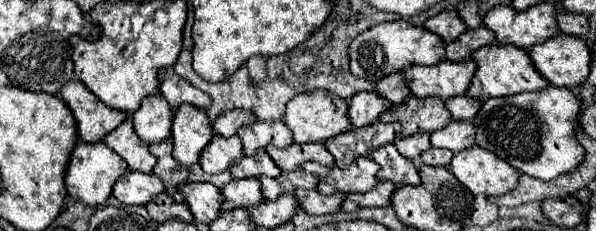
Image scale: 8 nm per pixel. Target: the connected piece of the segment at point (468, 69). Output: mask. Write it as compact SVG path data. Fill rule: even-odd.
M444 59L430 67L408 67L404 69L404 77L414 97L448 99L466 93L474 77L474 71L476 71L476 63L472 59L464 59L464 61Z

